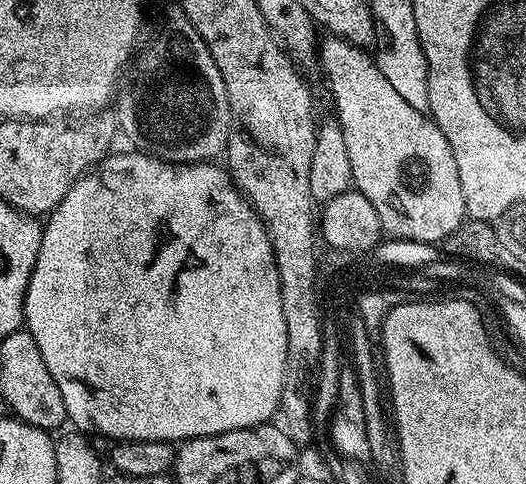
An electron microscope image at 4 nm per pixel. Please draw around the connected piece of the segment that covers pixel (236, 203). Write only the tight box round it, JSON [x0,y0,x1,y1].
[24,152,286,444]

